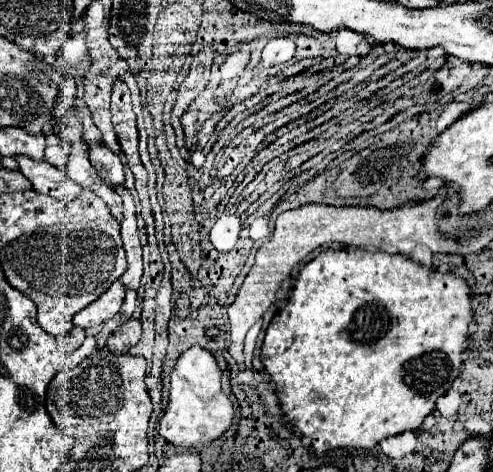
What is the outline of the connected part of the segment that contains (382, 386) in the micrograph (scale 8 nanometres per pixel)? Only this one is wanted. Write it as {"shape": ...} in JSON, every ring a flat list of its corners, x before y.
{"shape":[[324,251,310,263,306,263,298,277,296,285,290,293,290,299,284,309,280,309,270,327,266,329,264,345,260,361,266,373,276,383,276,395,280,409,284,411,284,421,298,431,302,437,310,439,310,447,316,455,330,451,330,449,372,449,378,441,404,433,406,429,418,429,428,413,434,411,434,403,440,395,444,395,452,381,458,377,458,369,462,365,462,351,468,339,468,325,472,323,472,309,470,309,470,291,464,279,452,273,438,273,434,269,424,269,422,265,414,263,404,255,390,255,382,251]]}

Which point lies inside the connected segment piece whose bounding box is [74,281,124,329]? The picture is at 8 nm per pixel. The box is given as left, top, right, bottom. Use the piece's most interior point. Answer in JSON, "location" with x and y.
{"location":[108,304]}

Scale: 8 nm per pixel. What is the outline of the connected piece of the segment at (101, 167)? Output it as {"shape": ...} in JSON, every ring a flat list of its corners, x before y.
{"shape":[[98,143,98,145,90,147,90,161,112,187,116,183,124,181,124,171,122,171,120,157,110,147,106,147,104,143]]}

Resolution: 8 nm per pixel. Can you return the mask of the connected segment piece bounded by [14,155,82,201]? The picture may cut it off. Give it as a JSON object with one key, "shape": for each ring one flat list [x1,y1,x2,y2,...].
{"shape":[[16,155,14,157,18,161,18,167,22,171,22,175,32,183,32,187,44,195,52,195,56,199,68,201,74,199,82,187,78,183,74,183,72,179,68,179,68,175,64,171,60,171,58,167,52,167,50,163,46,163,44,159,28,159,24,155]]}

